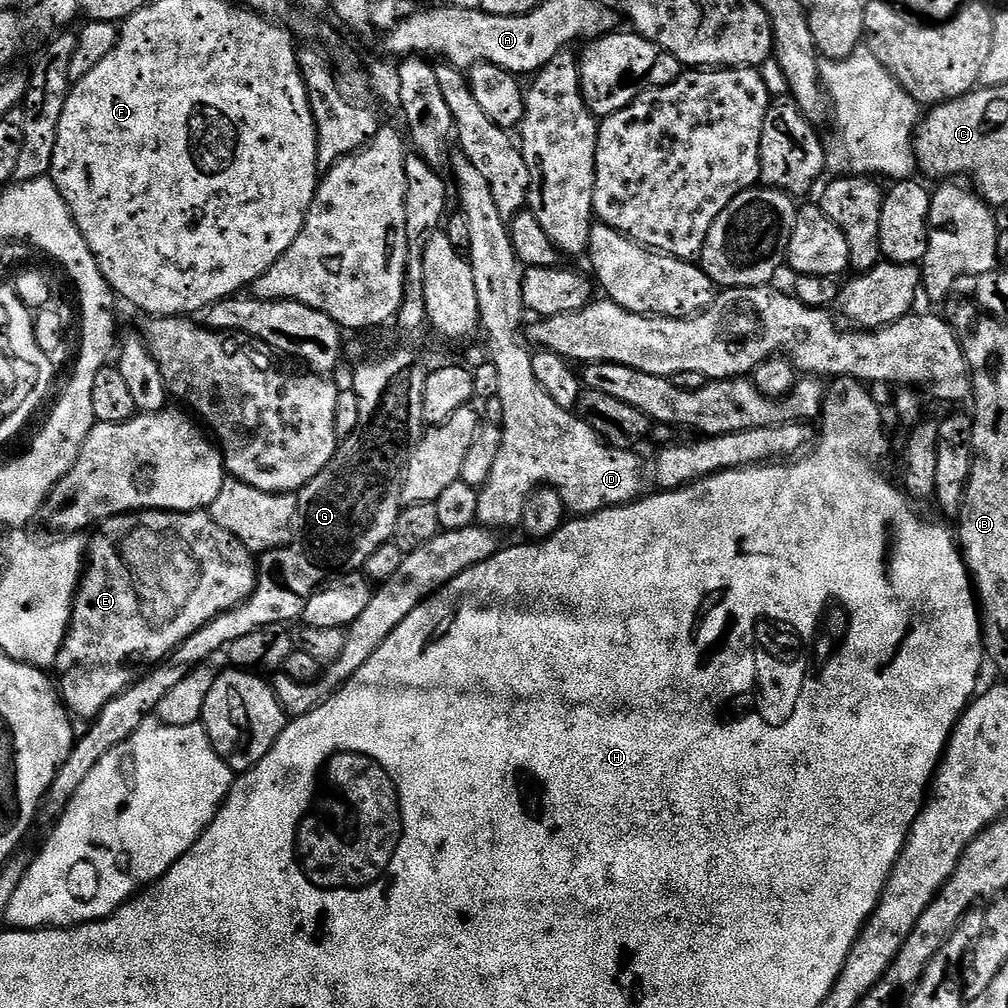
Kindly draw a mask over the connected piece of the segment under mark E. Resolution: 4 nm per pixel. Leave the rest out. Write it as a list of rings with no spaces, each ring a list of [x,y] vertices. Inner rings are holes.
[[[149,510],[146,512],[138,512],[135,514],[125,514],[122,516],[112,516],[110,519],[103,521],[99,525],[100,533],[96,537],[91,537],[89,549],[86,553],[86,567],[84,575],[80,578],[80,586],[76,590],[76,601],[72,603],[72,621],[68,623],[68,633],[64,639],[64,645],[60,648],[60,653],[54,665],[55,679],[58,681],[58,691],[63,699],[64,707],[68,708],[72,705],[72,696],[65,696],[68,688],[72,688],[72,680],[80,680],[80,688],[88,688],[88,692],[84,692],[84,696],[80,696],[80,700],[84,700],[84,704],[91,705],[95,710],[99,710],[106,706],[106,702],[110,702],[118,694],[122,694],[122,690],[128,687],[128,676],[132,676],[132,668],[136,668],[136,660],[148,660],[149,651],[163,652],[173,640],[179,642],[180,636],[194,634],[202,626],[206,626],[206,622],[210,622],[218,614],[222,614],[231,608],[237,608],[240,603],[247,600],[248,596],[256,589],[256,578],[258,575],[258,567],[254,561],[253,553],[249,552],[246,546],[242,546],[242,542],[238,542],[238,538],[234,538],[234,534],[230,534],[226,530],[222,530],[222,526],[218,526],[218,522],[212,520],[211,515],[207,511],[199,512],[158,512]],[[135,532],[137,535],[137,556],[144,559],[144,590],[150,594],[150,590],[154,588],[154,584],[160,584],[162,572],[166,572],[168,560],[178,564],[186,564],[190,568],[190,562],[196,562],[196,568],[192,568],[192,572],[202,572],[198,574],[198,592],[192,596],[186,612],[180,615],[180,620],[176,620],[169,628],[152,629],[146,626],[146,608],[144,608],[144,618],[138,612],[136,606],[136,598],[130,590],[130,582],[128,576],[115,554],[116,543],[120,536]]]

